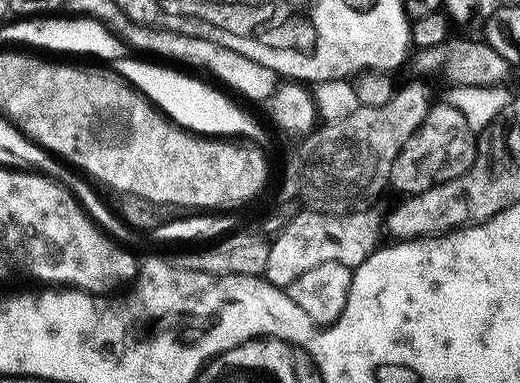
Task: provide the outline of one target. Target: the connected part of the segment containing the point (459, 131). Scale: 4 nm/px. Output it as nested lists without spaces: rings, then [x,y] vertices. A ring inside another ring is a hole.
[[[440,101],[436,107],[428,106],[427,116],[409,141],[405,141],[401,153],[397,153],[397,161],[393,161],[390,186],[403,191],[404,196],[419,195],[445,181],[459,179],[473,165],[476,142],[476,132],[452,103]]]

